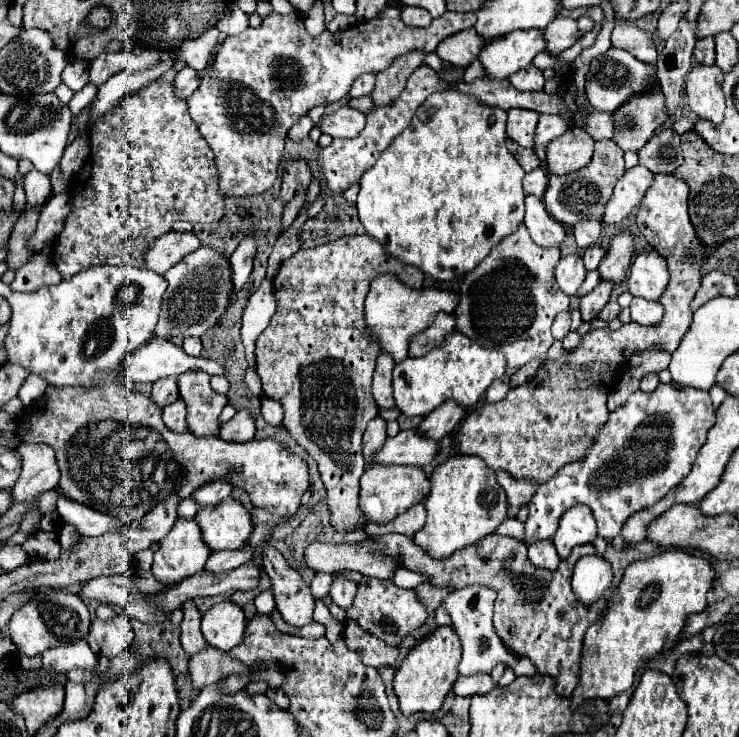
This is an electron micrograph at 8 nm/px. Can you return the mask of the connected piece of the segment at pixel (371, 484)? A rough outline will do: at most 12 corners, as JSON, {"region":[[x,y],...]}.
{"region":[[371,466],[359,508],[383,524],[429,492],[419,466]]}

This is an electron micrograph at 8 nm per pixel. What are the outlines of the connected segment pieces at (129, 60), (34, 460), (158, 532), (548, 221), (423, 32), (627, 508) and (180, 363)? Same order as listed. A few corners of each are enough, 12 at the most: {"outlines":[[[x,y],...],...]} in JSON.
{"outlines":[[[159,52],[101,54],[91,62],[91,82],[103,84],[123,70],[157,66]],[[21,444],[23,470],[11,488],[25,504],[19,532],[31,534],[43,514],[37,498],[59,482],[55,452]],[[177,496],[125,528],[125,548],[137,554],[169,534]],[[525,196],[525,220],[535,244],[551,248],[565,238],[561,222],[541,198]],[[393,2],[311,38],[271,12],[187,100],[223,198],[273,186],[287,132],[361,74],[475,26]],[[659,384],[537,488],[525,544],[575,504],[613,540],[689,474],[709,392]],[[153,338],[125,358],[125,378],[157,382],[224,366]]]}

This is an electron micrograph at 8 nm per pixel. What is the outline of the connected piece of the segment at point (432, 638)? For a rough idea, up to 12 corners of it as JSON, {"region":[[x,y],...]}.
{"region":[[451,626],[425,634],[395,674],[405,716],[437,712],[457,680]]}

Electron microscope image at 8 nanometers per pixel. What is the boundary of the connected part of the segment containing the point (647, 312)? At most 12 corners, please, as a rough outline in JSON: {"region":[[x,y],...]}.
{"region":[[659,302],[641,304],[635,322],[661,322],[663,306]]}

